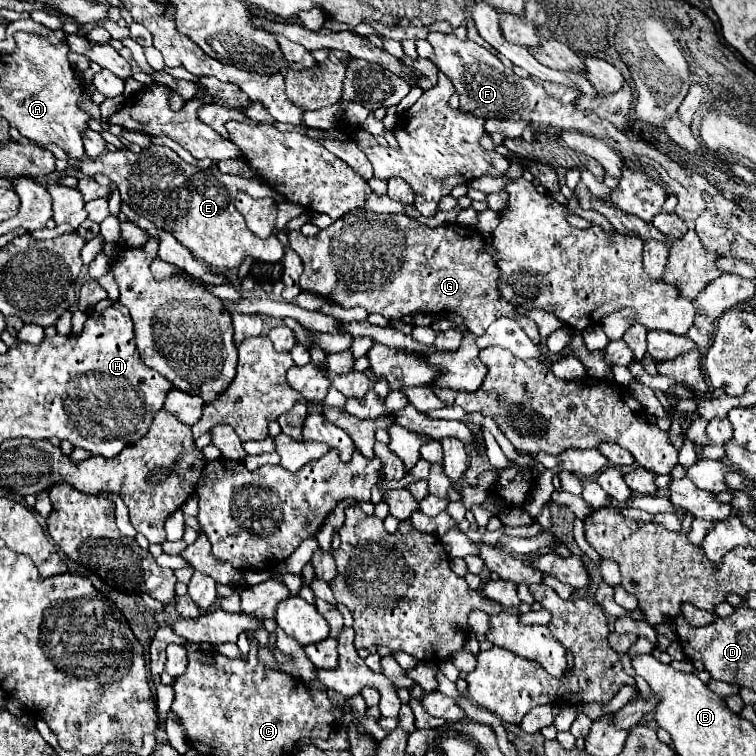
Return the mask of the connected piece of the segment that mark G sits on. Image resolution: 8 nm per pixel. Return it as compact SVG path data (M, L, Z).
M375 214L345 216L323 228L317 236L307 238L299 230L289 232L289 244L303 260L305 272L301 274L301 290L319 294L327 302L341 304L343 308L363 306L389 320L399 320L405 314L447 314L455 312L465 320L469 332L481 336L487 326L497 318L515 318L515 306L505 302L497 290L499 270L493 256L487 252L483 236L477 228L461 224L443 224L427 228L407 218L405 214Z

